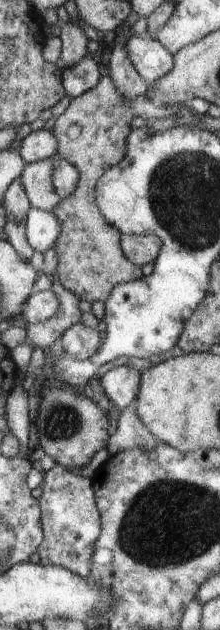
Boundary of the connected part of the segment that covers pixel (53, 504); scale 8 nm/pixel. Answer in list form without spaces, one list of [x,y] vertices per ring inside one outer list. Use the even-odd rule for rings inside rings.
[[[56,464],[51,470],[44,472],[44,475],[42,496],[38,500],[44,536],[43,542],[37,549],[41,564],[43,566],[60,566],[79,575],[82,579],[90,580],[92,556],[96,540],[101,532],[101,519],[91,479],[75,475],[60,464]]]

